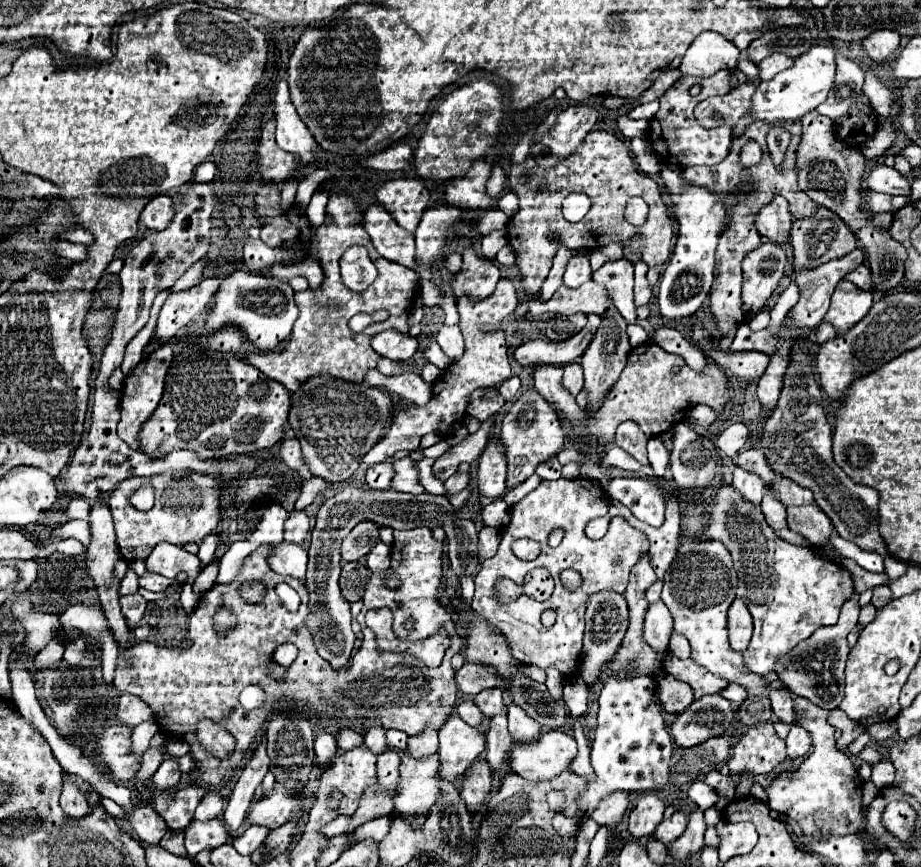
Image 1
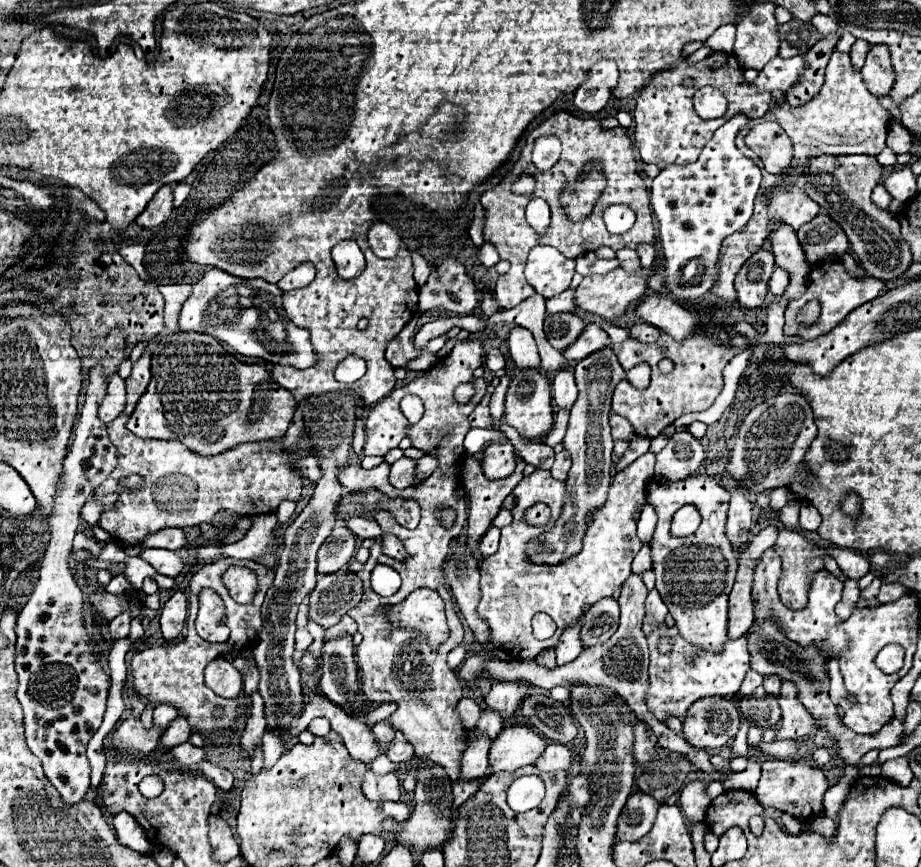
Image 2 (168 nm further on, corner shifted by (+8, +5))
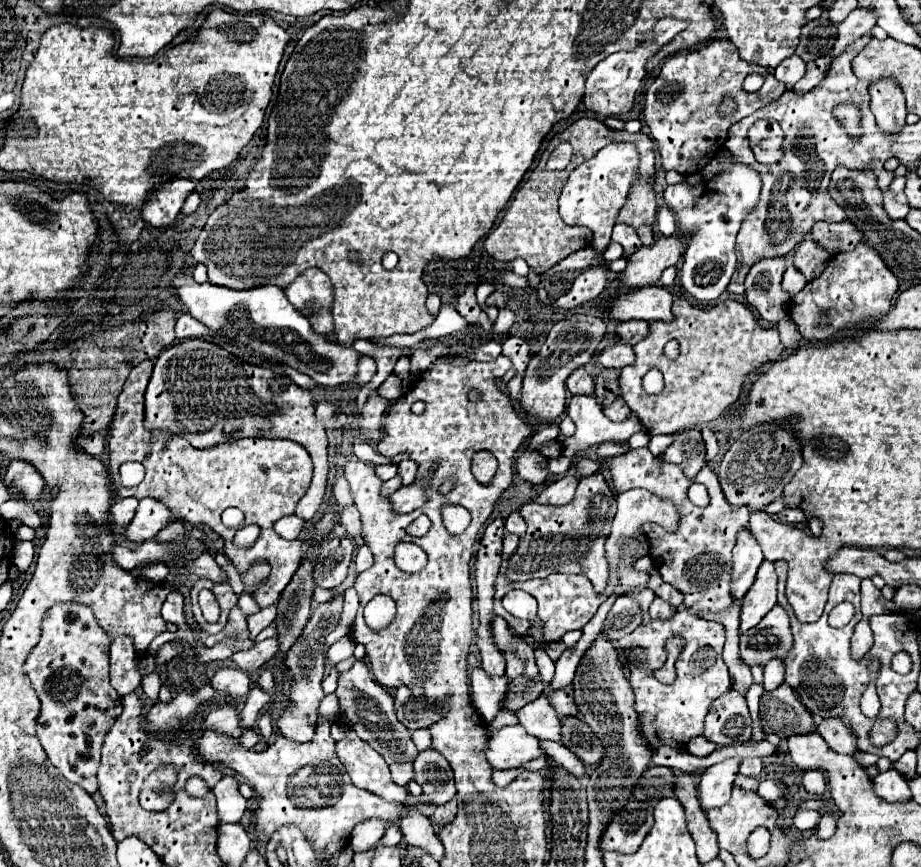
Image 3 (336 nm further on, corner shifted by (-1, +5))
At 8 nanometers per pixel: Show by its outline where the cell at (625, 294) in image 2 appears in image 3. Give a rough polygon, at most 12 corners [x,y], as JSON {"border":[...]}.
{"border":[[682,234],[656,238],[628,258],[620,282],[658,284],[684,250]]}

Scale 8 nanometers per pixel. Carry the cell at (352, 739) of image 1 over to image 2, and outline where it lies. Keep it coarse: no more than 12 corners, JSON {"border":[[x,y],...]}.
{"border":[[327,718],[311,720],[307,730],[315,736],[329,736]]}

